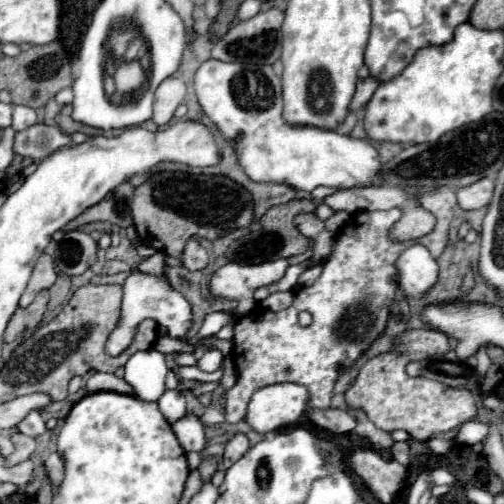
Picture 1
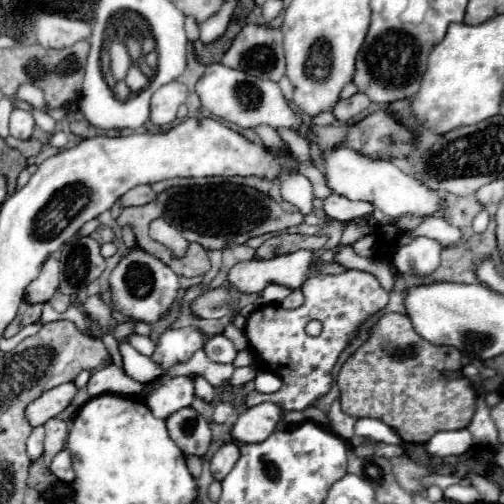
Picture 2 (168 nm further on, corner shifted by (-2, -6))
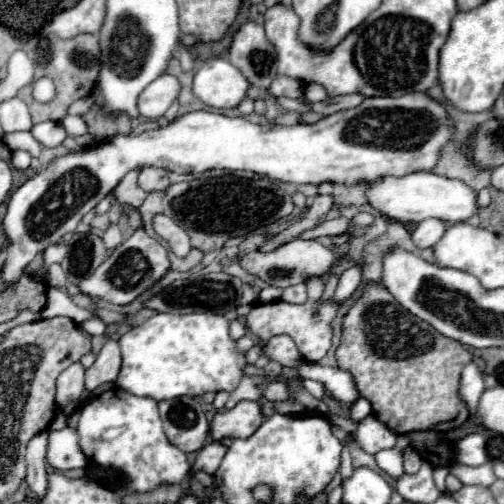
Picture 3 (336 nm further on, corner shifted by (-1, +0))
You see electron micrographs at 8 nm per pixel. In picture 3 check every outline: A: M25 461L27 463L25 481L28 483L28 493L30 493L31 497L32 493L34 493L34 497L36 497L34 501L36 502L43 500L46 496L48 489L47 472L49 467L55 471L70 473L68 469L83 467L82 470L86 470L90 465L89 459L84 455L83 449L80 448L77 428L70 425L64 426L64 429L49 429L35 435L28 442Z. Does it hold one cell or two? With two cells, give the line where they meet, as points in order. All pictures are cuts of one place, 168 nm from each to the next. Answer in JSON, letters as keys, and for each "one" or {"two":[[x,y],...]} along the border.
{"A":{"two":[[47,431],[45,460],[48,467]]}}

